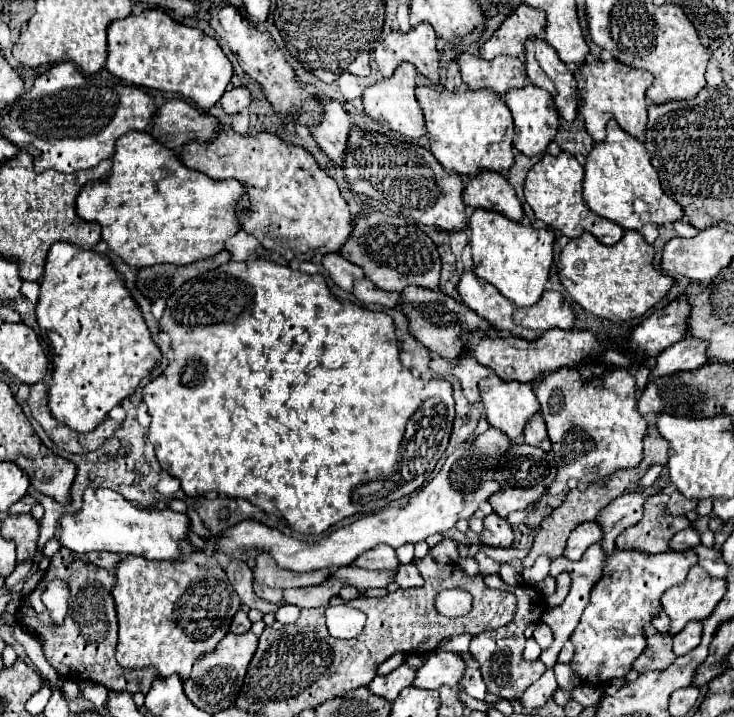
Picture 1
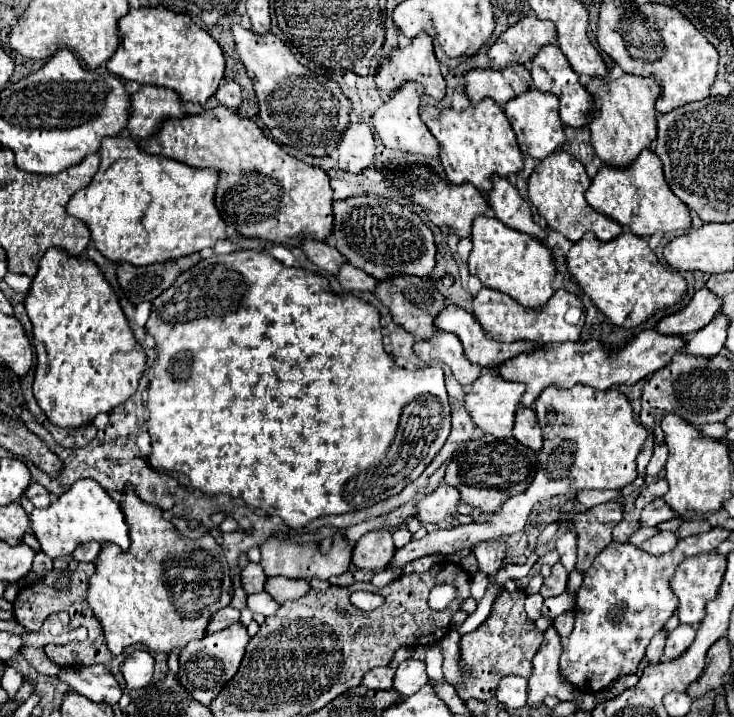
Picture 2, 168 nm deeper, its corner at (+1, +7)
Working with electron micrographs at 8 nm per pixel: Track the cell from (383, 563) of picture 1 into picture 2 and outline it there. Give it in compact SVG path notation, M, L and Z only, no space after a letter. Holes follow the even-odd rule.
M369 531L353 545L353 565L357 569L381 571L391 561L395 545L389 531Z

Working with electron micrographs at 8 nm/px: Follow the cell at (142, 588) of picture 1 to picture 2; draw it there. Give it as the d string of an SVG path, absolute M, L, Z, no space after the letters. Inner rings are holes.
M125 491L127 501L121 503L129 535L131 535L131 547L129 551L121 551L117 545L103 545L101 555L97 559L97 573L93 575L91 587L89 587L89 605L93 607L97 619L101 619L107 647L113 655L121 655L129 645L143 643L153 651L171 653L181 651L189 641L203 639L207 635L207 625L211 621L211 615L217 613L217 609L227 607L231 603L231 577L229 577L229 565L225 561L221 545L215 541L211 533L205 533L199 539L189 539L181 535L171 521L163 517L163 511L151 503L141 501L133 491Z

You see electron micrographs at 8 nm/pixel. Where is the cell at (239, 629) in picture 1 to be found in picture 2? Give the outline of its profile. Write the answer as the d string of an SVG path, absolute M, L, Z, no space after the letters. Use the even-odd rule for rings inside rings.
M225 607L221 611L217 611L217 615L213 615L213 619L209 621L209 633L215 633L215 631L221 631L233 623L237 623L241 617L241 613L233 607Z

